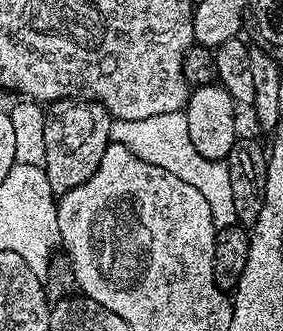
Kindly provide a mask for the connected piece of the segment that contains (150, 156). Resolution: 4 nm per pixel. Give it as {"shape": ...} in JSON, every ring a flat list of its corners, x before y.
{"shape":[[184,111,159,113,155,117,143,117,143,121,113,119,109,138,112,142,123,145,123,149,131,149,135,157,151,165,159,165,159,169,167,169,167,173,175,173,179,181,187,181,187,185,199,189,207,205,211,205,213,224,218,229,234,226,238,222,235,200,231,193,228,165,219,159,203,157,203,153,199,153,199,149,191,145,191,133,187,133,187,117]]}

